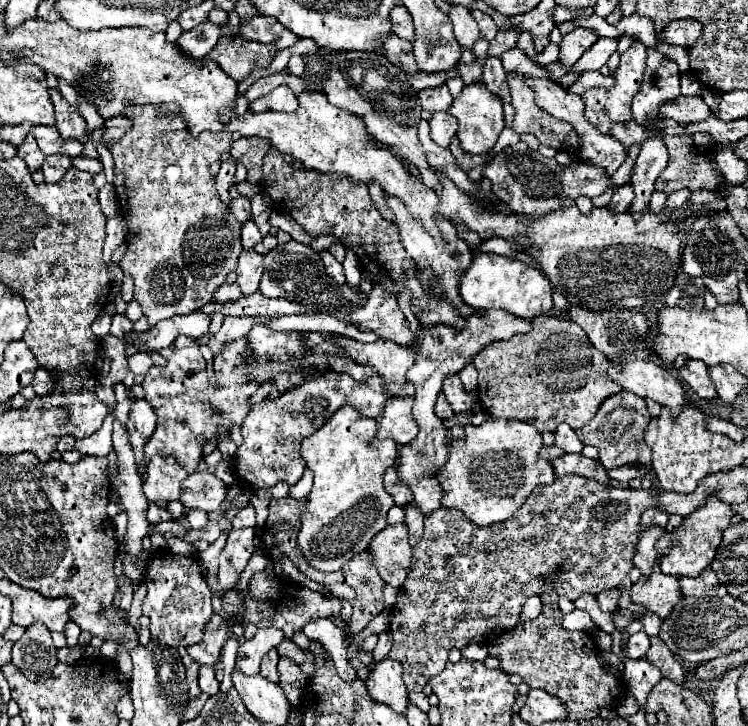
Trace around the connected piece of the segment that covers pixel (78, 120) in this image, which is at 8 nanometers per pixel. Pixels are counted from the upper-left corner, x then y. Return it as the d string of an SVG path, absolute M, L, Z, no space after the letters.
M50 90L50 98L56 112L56 128L64 138L78 138L82 144L88 142L86 120L78 114L76 108L63 98L58 90Z

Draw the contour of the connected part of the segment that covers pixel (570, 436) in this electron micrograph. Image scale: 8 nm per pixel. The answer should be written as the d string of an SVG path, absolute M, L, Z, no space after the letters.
M560 424L556 428L556 440L554 440L554 444L558 448L562 448L564 452L582 452L582 448L584 448L582 442L578 440L576 432L568 424Z

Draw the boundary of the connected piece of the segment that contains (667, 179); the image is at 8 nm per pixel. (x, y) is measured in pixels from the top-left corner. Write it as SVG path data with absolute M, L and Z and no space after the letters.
M690 134L664 136L670 152L668 166L656 180L656 188L670 194L680 188L688 190L716 190L718 168L714 162L714 149L696 148Z

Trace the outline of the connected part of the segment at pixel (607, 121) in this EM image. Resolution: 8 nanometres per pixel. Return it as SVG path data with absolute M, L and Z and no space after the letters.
M634 42L630 46L630 50L626 50L620 56L620 65L616 74L614 74L614 86L612 88L588 88L584 94L580 94L580 98L586 104L584 116L586 120L596 126L602 134L610 134L610 128L618 122L630 122L632 120L632 98L638 92L640 84L642 84L642 74L644 74L644 66L646 66L646 46L642 42Z

